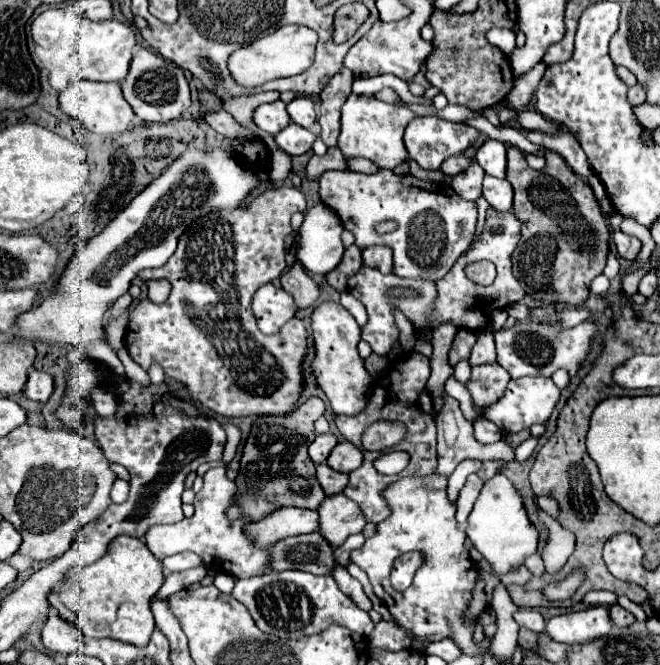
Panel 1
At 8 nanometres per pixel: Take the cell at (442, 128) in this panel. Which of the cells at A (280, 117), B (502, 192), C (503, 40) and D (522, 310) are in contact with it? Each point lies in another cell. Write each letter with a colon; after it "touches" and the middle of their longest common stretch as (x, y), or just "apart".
A: apart
B: apart
C: apart
D: apart

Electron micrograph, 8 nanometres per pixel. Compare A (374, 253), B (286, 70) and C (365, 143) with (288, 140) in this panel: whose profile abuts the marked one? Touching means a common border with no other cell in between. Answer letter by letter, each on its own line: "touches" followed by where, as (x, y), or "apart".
A: apart
B: apart
C: apart

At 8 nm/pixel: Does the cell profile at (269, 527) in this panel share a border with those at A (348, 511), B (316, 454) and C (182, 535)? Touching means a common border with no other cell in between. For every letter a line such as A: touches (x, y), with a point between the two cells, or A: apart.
A: touches (318, 519)
B: apart
C: touches (253, 538)

